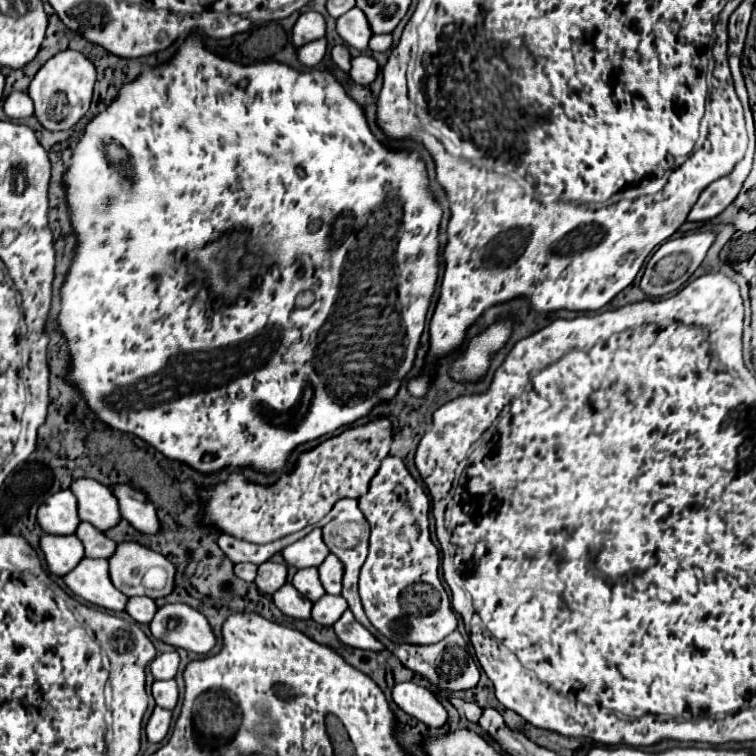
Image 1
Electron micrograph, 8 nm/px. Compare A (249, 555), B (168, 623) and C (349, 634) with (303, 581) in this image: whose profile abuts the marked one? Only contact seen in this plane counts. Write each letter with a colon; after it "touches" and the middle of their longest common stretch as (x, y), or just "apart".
A: apart
B: apart
C: apart

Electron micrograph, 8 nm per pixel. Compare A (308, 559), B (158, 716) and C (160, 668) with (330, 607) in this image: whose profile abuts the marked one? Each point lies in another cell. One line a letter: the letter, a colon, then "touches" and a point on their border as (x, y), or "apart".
A: apart
B: apart
C: apart

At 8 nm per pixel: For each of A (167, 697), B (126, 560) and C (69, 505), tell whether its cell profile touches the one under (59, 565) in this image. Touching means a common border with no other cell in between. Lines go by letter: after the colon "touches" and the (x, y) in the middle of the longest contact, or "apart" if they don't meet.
A: apart
B: apart
C: touches (59, 534)

